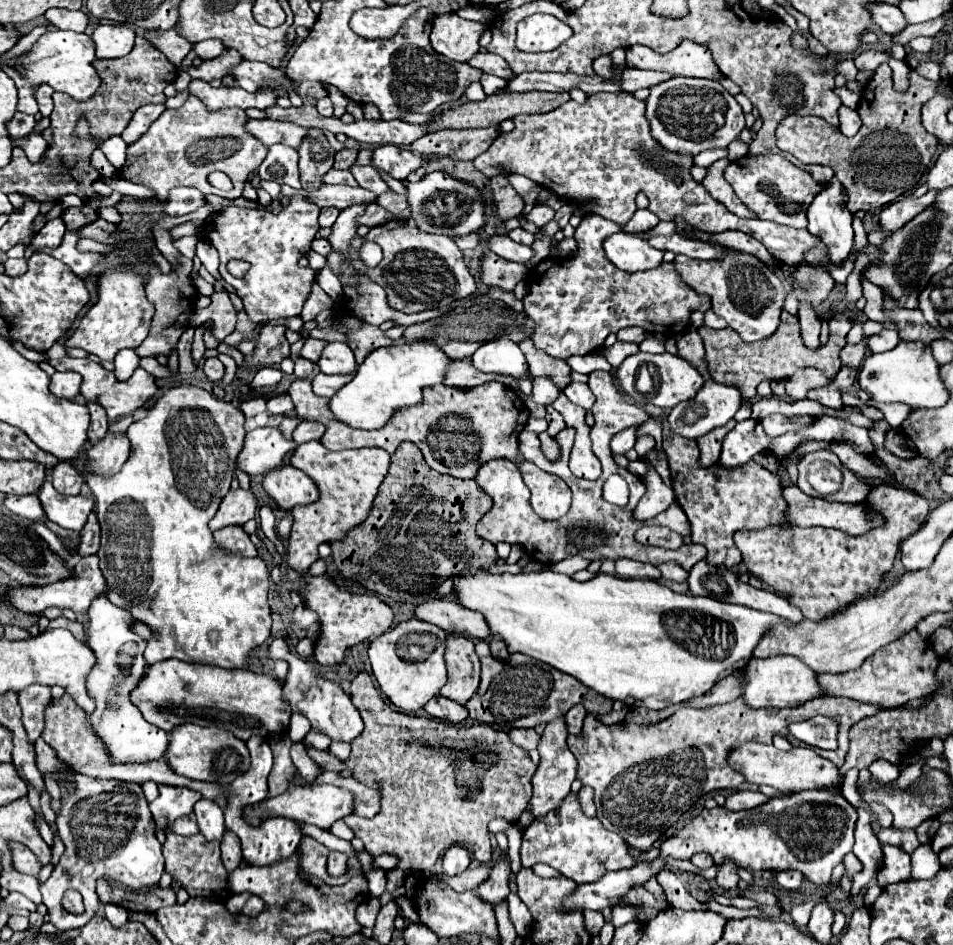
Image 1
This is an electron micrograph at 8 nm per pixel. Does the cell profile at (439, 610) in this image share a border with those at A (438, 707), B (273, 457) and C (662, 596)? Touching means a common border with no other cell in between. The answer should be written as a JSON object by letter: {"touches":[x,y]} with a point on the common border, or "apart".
{"A":"apart","B":"apart","C":{"touches":[475,611]}}

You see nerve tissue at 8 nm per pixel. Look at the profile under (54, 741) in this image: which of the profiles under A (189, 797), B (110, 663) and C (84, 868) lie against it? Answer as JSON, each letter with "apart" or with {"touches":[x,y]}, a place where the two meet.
{"A":{"touches":[183,786]},"B":{"touches":[107,752]},"C":{"touches":[107,779]}}

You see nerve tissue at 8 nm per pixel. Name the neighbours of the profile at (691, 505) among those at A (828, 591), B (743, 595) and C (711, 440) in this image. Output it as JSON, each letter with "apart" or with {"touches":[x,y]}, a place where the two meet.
{"A":{"touches":[752,529]},"B":{"touches":[718,566]},"C":{"touches":[700,456]}}

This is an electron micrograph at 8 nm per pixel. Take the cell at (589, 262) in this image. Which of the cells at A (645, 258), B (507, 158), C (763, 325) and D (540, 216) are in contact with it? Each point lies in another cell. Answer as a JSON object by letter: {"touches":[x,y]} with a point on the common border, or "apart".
{"A":{"touches":[620,268]},"B":{"touches":[603,217]},"C":{"touches":[690,286]},"D":"apart"}

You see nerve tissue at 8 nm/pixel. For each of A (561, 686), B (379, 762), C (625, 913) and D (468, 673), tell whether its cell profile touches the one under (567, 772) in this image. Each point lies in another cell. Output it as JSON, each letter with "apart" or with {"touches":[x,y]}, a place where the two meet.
{"A":{"touches":[554,720]},"B":{"touches":[532,787]},"C":"apart","D":"apart"}

